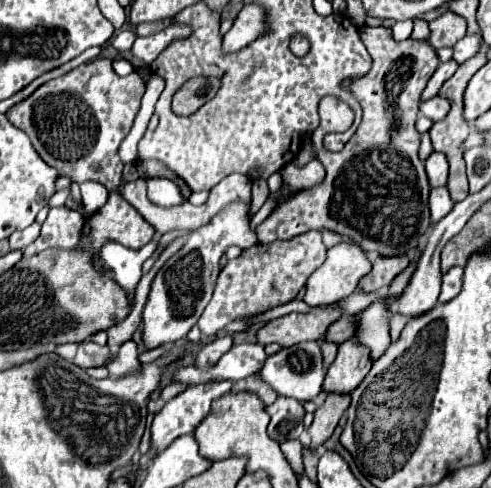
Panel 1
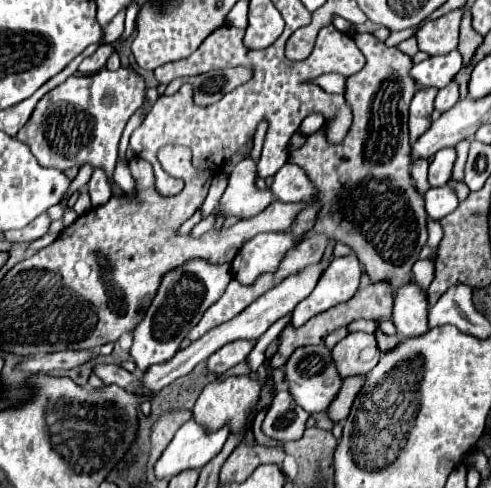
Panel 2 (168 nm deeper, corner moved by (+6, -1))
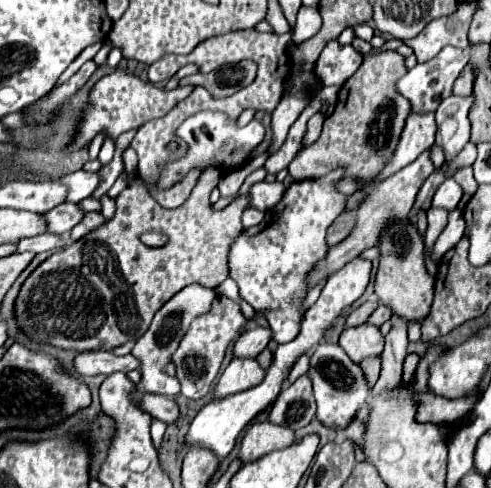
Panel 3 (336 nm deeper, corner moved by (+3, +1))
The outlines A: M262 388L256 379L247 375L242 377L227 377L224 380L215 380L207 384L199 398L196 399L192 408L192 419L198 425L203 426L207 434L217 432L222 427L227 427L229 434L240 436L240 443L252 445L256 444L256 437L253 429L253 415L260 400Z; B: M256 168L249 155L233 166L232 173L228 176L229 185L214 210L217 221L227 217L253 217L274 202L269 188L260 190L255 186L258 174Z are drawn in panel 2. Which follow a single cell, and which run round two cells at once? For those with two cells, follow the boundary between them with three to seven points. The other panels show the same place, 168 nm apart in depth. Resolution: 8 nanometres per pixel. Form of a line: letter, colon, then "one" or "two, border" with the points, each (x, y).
A: one
B: one

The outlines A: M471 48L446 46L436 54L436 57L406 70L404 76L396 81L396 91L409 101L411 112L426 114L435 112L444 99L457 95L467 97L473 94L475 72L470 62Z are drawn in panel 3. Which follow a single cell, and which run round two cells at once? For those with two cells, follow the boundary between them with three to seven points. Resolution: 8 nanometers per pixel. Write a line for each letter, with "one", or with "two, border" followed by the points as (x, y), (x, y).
A: two, border (469, 62), (455, 78), (452, 86), (453, 93)

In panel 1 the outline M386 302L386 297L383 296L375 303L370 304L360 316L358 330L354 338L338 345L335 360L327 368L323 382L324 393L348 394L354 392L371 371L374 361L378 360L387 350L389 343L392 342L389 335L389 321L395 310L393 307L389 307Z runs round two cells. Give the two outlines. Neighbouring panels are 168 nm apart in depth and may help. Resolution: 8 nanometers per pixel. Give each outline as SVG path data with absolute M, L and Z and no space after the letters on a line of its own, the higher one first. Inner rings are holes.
M383 296L362 312L354 336L356 342L370 350L373 361L378 360L392 342L389 321L395 310L386 302L386 297Z
M354 338L338 345L335 360L327 368L323 382L324 393L354 392L371 371L374 361L367 347Z

